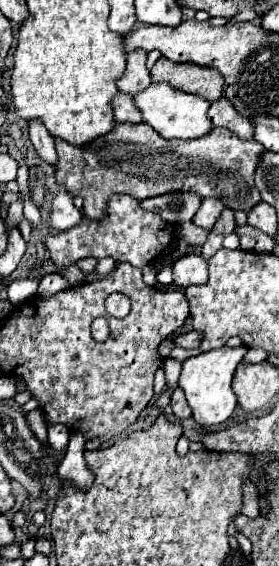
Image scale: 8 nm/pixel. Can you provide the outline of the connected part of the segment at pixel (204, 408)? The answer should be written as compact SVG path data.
M222 346L216 350L186 358L182 362L182 372L180 372L178 384L186 394L186 400L188 400L188 406L192 408L194 420L200 426L208 428L214 424L222 424L232 416L232 412L236 408L236 394L232 390L232 378L234 378L234 370L240 364L244 354L246 354L244 346L240 346L240 348Z

